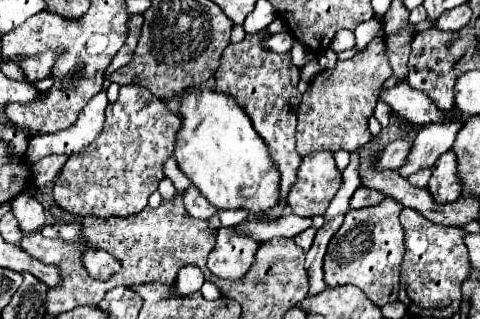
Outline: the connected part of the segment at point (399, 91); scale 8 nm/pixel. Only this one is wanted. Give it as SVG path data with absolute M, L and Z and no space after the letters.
M399 83L387 91L381 91L381 99L393 107L397 115L411 123L429 125L429 123L443 123L447 119L461 119L461 111L457 107L449 111L441 111L435 107L427 93L413 89L409 83Z

